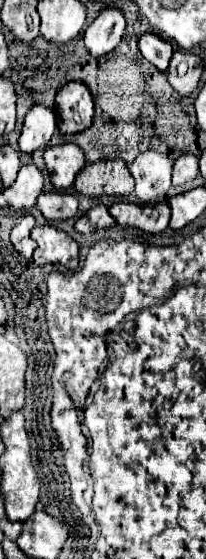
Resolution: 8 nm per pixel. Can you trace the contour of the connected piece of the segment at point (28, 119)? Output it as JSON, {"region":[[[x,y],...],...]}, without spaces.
{"region":[[[34,105],[24,117],[24,127],[18,139],[20,149],[26,153],[32,153],[38,147],[46,147],[54,131],[56,131],[54,111],[44,105]]]}

